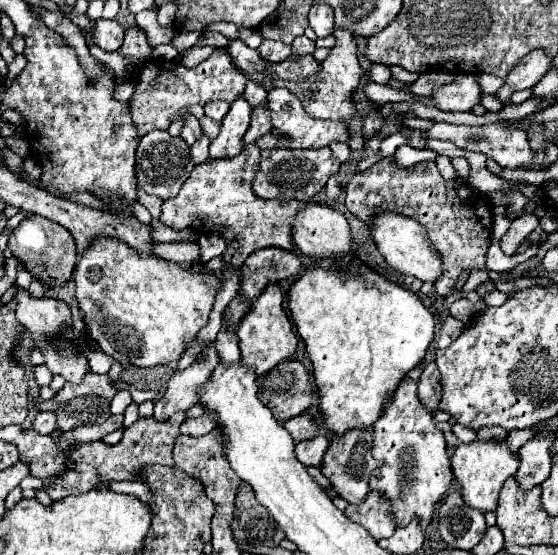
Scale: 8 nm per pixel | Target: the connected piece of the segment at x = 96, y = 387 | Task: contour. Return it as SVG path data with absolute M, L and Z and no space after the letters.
M87 374L83 378L83 384L65 384L65 388L61 392L57 392L55 398L51 400L45 400L45 402L39 402L39 410L53 410L57 414L57 426L65 432L65 430L73 430L77 426L89 426L89 424L103 424L109 416L111 416L111 410L109 410L109 404L113 400L113 396L119 392L119 390L129 390L133 394L134 401L139 405L145 401L153 400L157 395L156 391L142 391L129 386L127 382L117 382L117 386L111 386L111 380L109 376L99 376L99 374Z

